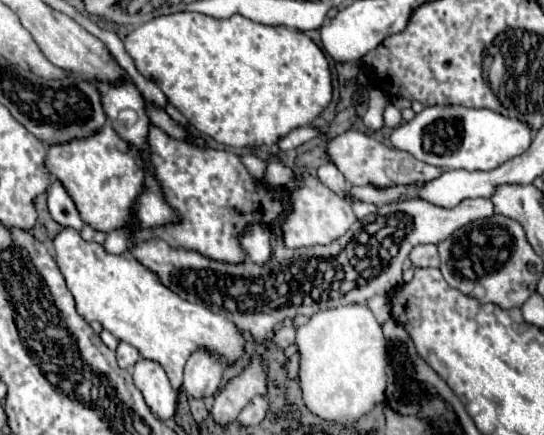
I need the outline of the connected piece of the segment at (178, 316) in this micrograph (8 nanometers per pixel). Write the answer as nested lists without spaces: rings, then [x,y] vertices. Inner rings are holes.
[[[62,227],[54,237],[54,253],[66,285],[76,299],[78,315],[88,323],[98,321],[116,339],[134,345],[144,359],[158,361],[168,379],[172,379],[172,387],[176,391],[182,385],[182,369],[188,353],[196,351],[196,347],[216,351],[226,363],[234,363],[240,357],[244,341],[234,323],[228,323],[228,319],[208,311],[206,307],[178,297],[138,259],[106,253],[100,243],[84,241],[72,227]]]

